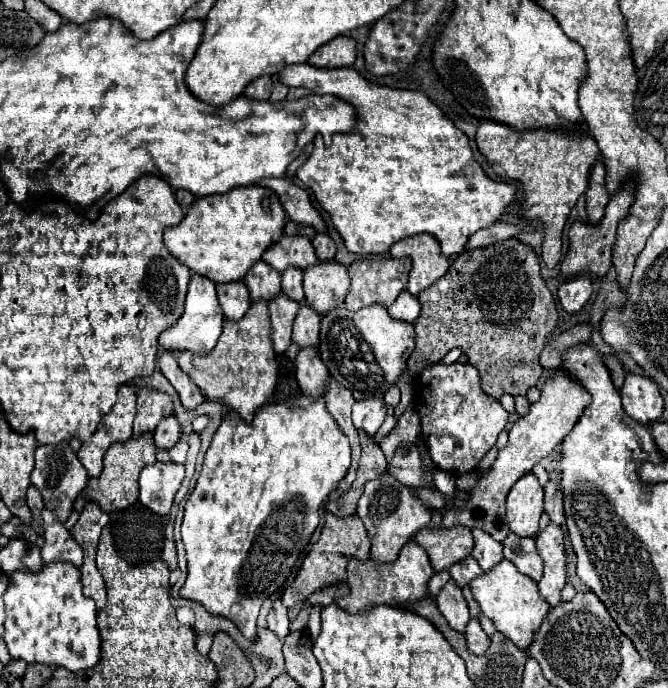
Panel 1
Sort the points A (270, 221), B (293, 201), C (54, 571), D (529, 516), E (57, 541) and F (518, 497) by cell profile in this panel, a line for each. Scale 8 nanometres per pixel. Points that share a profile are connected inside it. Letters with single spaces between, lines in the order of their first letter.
A
B
C
D F
E

